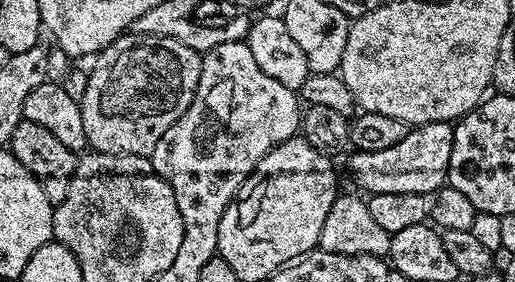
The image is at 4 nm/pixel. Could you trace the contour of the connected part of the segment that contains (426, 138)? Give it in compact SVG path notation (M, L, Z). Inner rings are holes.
M450 122L411 127L409 134L400 138L396 146L388 146L388 150L351 151L350 176L366 194L420 194L429 197L447 183L453 137L454 124Z

